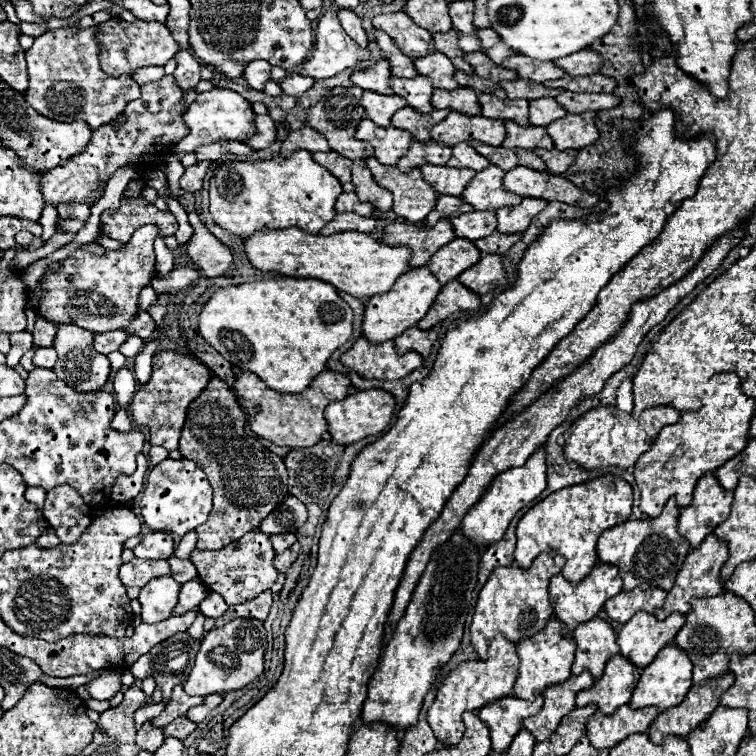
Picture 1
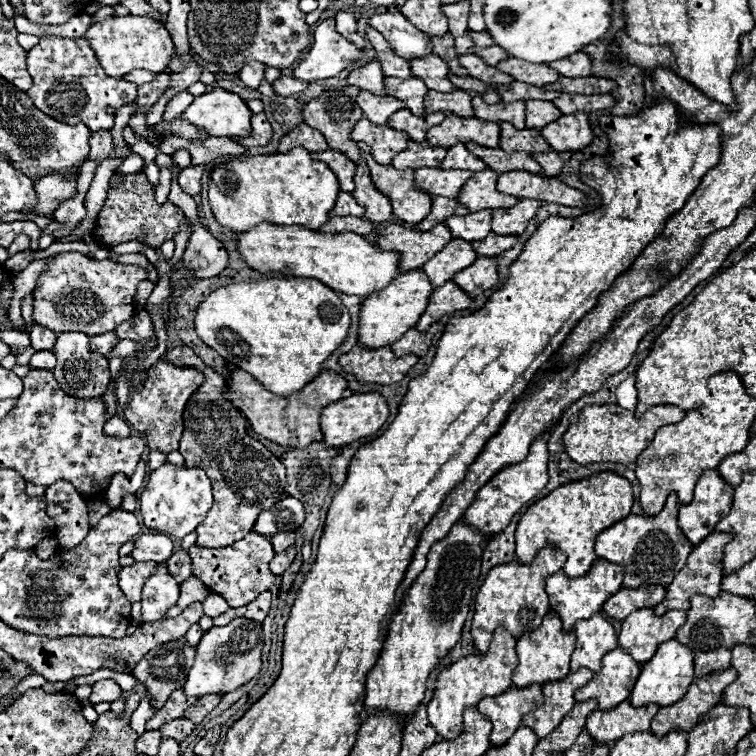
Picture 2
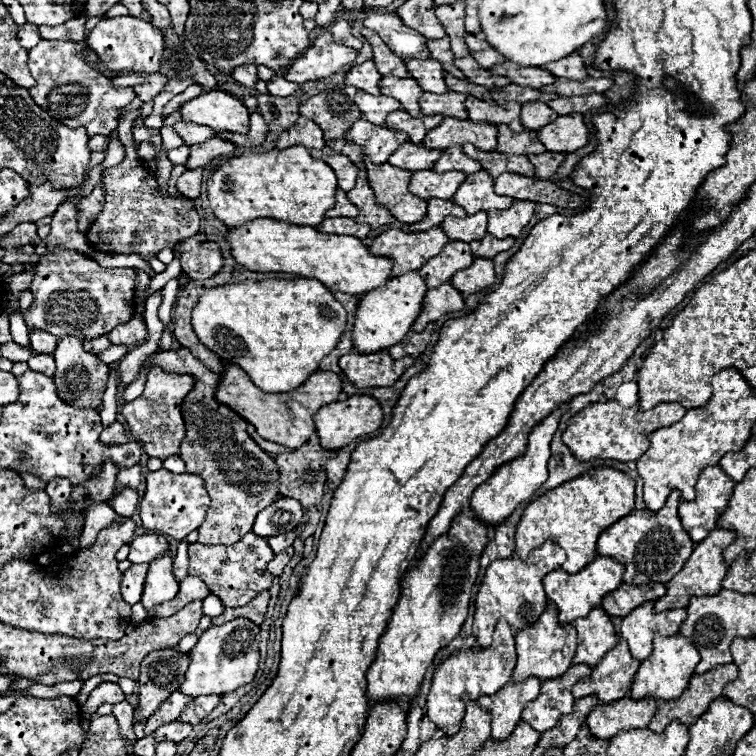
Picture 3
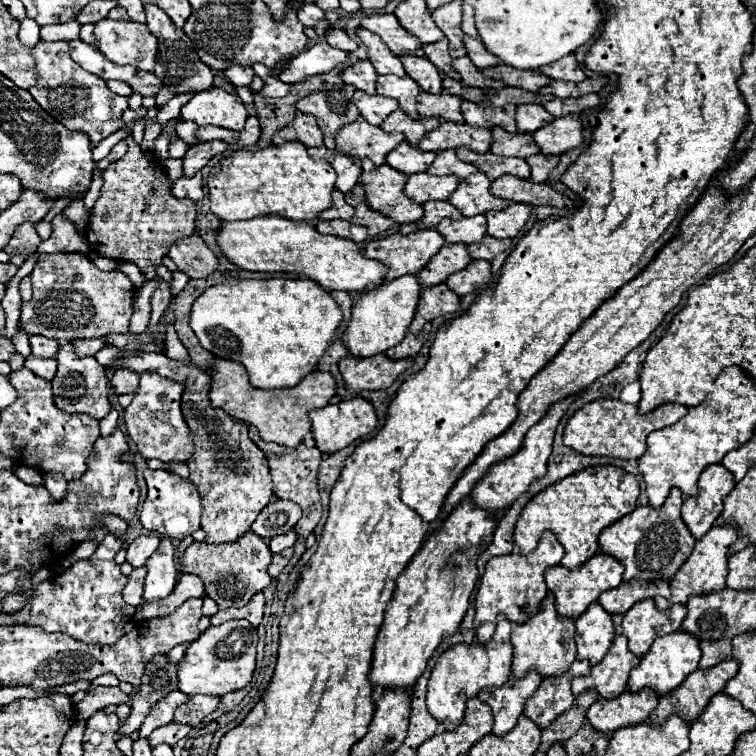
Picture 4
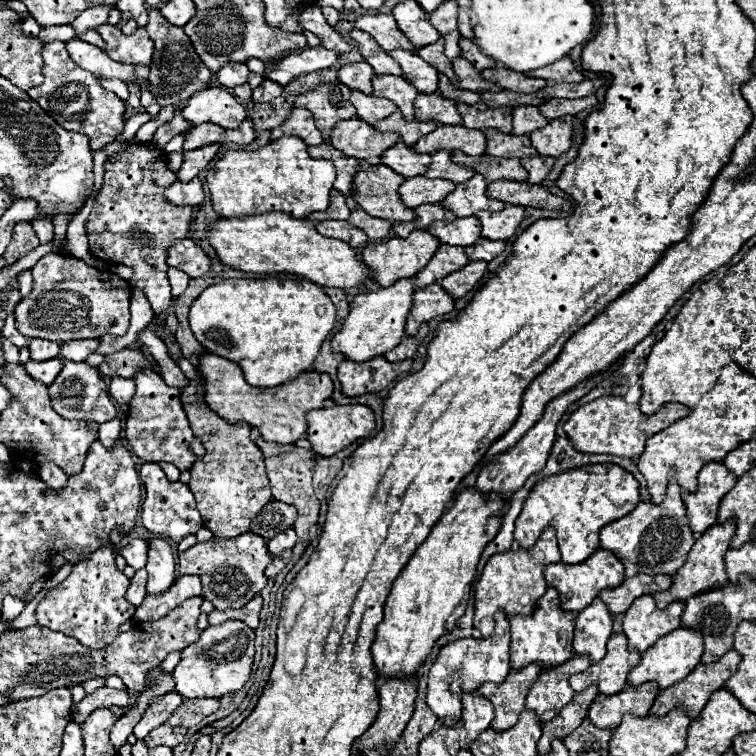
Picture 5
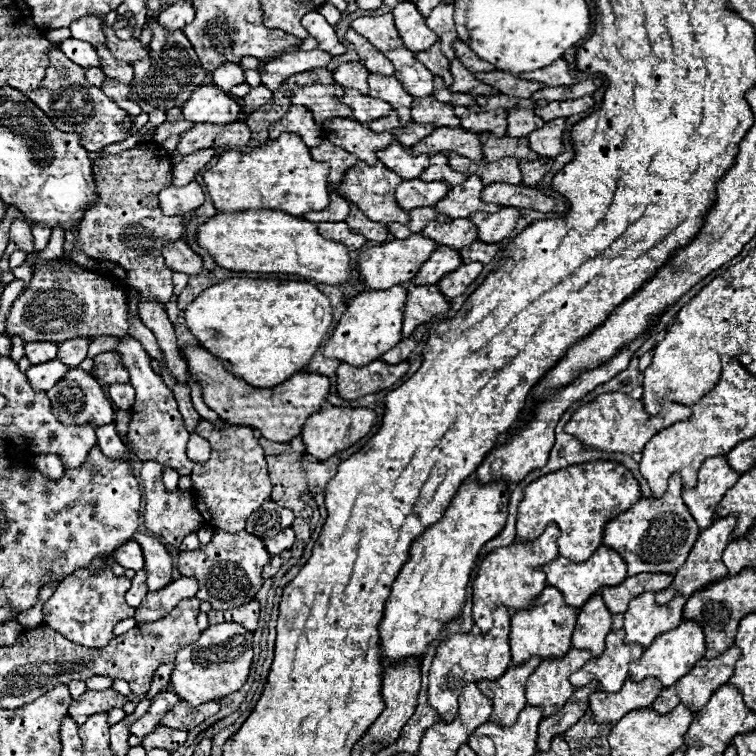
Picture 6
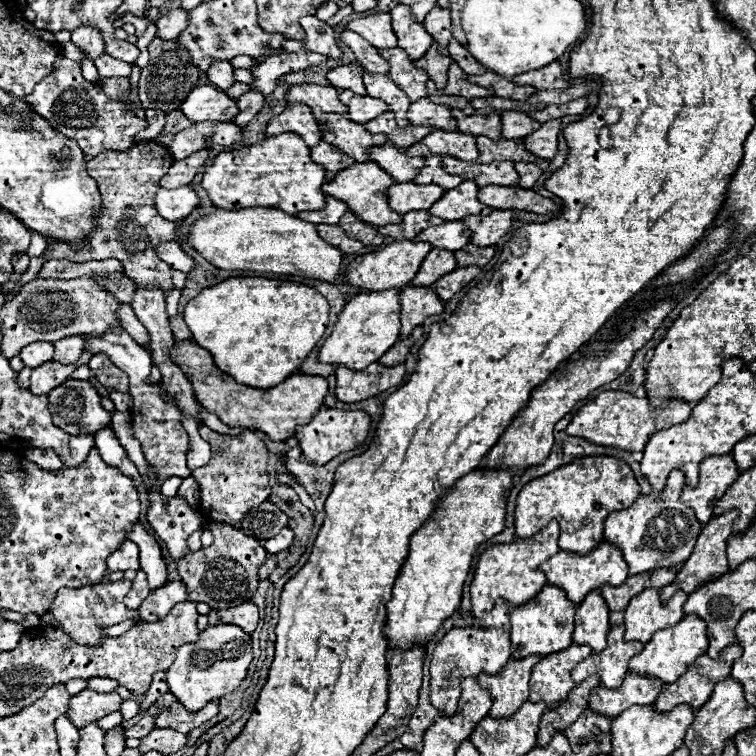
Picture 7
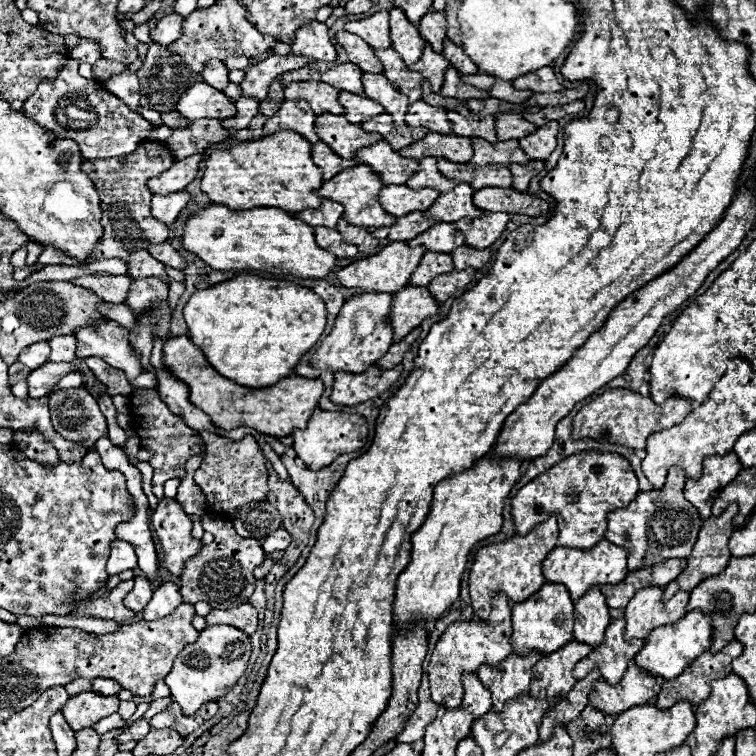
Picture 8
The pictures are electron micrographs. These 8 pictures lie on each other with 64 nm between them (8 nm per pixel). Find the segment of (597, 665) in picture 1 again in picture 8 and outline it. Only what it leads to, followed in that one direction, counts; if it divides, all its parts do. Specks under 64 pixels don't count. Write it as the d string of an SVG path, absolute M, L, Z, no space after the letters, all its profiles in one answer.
M600 586L590 588L580 600L574 602L574 640L596 646L602 642L608 624L608 604L600 592Z

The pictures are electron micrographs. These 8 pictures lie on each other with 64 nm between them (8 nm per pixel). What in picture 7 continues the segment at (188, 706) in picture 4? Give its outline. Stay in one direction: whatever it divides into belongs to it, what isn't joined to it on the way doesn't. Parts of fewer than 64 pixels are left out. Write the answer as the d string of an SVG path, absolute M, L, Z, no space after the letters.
M170 704L164 712L156 716L156 728L172 728L182 734L190 734L200 724L208 722L212 716L218 714L218 704L206 704L200 712L188 712L180 704Z

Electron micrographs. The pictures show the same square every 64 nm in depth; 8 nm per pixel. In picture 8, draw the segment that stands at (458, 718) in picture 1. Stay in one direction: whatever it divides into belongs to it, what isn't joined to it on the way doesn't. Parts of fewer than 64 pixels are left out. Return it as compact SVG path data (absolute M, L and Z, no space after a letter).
M496 592L496 596L492 598L492 612L488 620L480 620L480 622L454 622L446 628L446 632L440 636L432 656L430 656L430 664L428 664L428 680L430 680L430 692L432 692L432 700L448 710L458 708L460 700L462 700L462 676L466 672L476 672L476 668L480 668L482 664L500 664L502 660L508 658L508 654L512 654L510 648L510 634L512 634L512 626L510 626L510 602L506 598L504 592Z

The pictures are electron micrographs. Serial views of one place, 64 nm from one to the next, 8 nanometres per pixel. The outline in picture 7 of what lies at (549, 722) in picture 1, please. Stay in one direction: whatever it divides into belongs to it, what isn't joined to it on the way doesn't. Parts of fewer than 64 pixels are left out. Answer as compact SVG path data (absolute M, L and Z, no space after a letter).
M572 644L566 650L544 656L536 668L532 668L530 702L546 702L548 708L560 706L566 700L568 692L576 686L570 678L570 672L590 654L592 648Z

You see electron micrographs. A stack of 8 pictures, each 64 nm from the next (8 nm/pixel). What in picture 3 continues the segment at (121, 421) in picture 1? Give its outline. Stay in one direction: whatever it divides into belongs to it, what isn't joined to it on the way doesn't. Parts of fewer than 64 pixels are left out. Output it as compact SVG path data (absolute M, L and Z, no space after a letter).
M120 422L108 426L108 430L104 430L100 434L100 442L104 442L106 446L116 446L116 444L126 444L128 436L124 434L124 426Z

